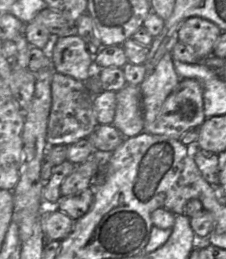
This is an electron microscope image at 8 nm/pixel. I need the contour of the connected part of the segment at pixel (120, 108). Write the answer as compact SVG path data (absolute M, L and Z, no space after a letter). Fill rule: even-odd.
M127 84L116 92L116 110L112 125L123 137L135 137L144 131L139 86Z

